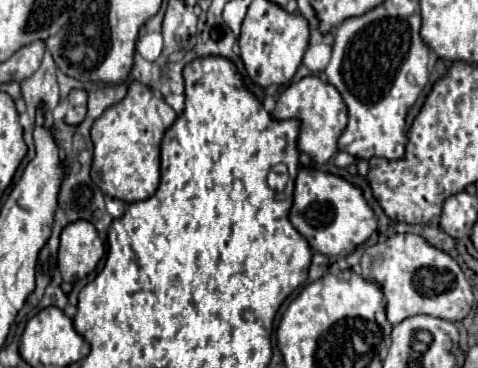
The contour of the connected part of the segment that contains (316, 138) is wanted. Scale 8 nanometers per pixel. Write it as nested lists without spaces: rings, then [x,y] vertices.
[[[317,75],[303,77],[297,83],[291,83],[277,99],[275,119],[299,119],[301,121],[301,133],[299,133],[299,149],[303,153],[309,153],[315,163],[327,163],[333,153],[337,151],[337,139],[347,127],[347,105],[339,91],[331,87],[331,83],[323,81]]]

